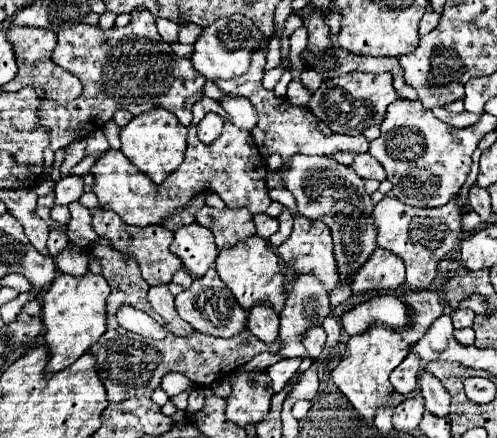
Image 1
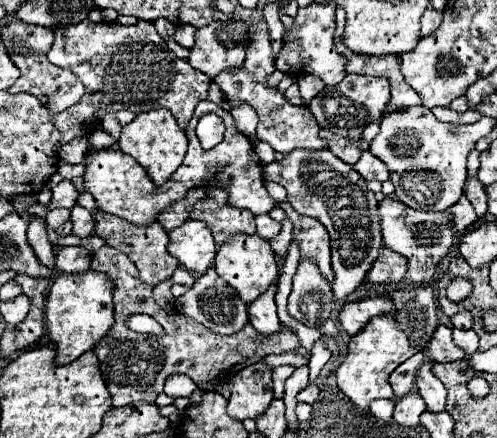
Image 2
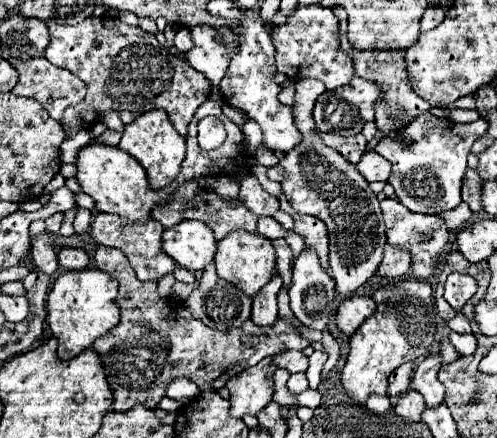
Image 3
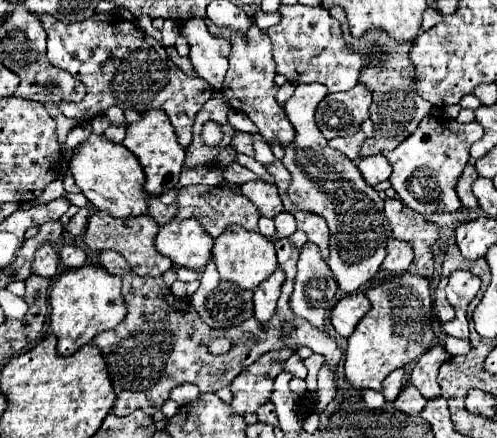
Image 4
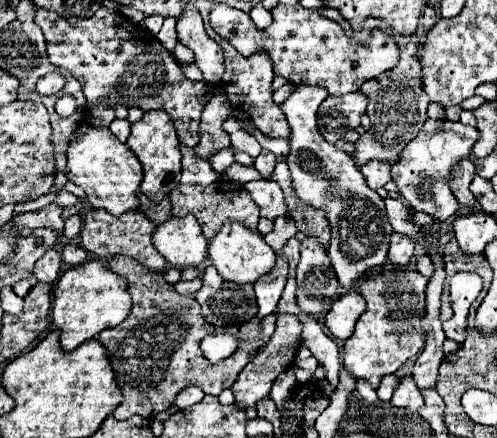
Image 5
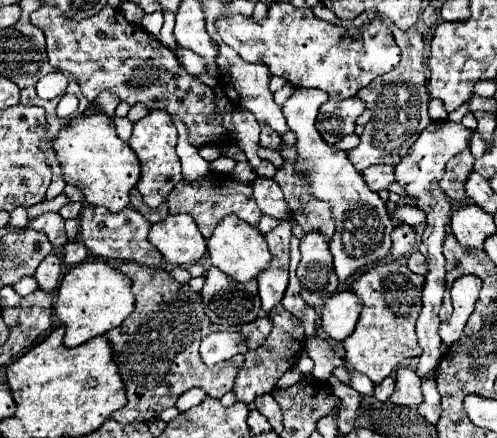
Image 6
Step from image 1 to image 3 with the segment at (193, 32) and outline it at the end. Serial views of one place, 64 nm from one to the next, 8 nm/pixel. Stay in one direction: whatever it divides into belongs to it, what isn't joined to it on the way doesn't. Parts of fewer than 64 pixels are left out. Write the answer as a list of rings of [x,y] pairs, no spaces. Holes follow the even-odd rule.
[[[180,28],[180,30],[176,32],[174,46],[176,46],[180,52],[188,52],[188,50],[192,48],[192,38],[190,38],[190,30],[188,30],[188,28]]]

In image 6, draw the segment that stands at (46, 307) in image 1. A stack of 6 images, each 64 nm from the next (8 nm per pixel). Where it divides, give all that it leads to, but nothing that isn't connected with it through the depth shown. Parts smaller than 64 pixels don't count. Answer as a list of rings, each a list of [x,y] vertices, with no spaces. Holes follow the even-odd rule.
[[[90,260],[70,268],[58,286],[54,306],[60,324],[66,328],[64,346],[76,348],[86,340],[102,336],[104,332],[120,326],[134,310],[134,296],[130,292],[130,286],[130,278],[120,274],[104,260]]]

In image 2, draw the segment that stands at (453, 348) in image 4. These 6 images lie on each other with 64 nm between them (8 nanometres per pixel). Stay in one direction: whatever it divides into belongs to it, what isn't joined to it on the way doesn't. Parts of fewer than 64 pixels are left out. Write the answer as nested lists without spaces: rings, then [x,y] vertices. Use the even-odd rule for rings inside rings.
[[[454,330],[454,342],[466,352],[474,352],[478,348],[478,334],[474,330]]]

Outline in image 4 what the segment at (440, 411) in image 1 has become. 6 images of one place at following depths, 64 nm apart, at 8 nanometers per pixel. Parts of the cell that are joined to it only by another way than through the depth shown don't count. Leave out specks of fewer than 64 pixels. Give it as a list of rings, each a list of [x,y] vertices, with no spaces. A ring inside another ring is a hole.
[[[436,342],[426,354],[420,356],[420,360],[416,362],[416,366],[410,374],[410,382],[428,400],[440,396],[440,384],[438,384],[436,376],[438,376],[438,368],[444,364],[444,360],[446,360],[446,350],[440,342]]]

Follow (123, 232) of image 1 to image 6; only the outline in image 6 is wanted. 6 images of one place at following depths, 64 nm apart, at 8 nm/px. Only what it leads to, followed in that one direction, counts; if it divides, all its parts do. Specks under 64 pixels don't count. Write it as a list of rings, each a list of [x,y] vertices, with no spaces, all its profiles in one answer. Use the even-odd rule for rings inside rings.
[[[88,206],[80,214],[80,238],[84,246],[92,254],[102,256],[106,260],[126,260],[126,262],[138,262],[142,266],[160,266],[162,256],[148,240],[150,228],[152,224],[148,224],[148,220],[144,220],[144,216],[140,216],[140,212],[136,212],[132,206],[124,208],[124,212],[118,214],[112,214],[106,208]]]

